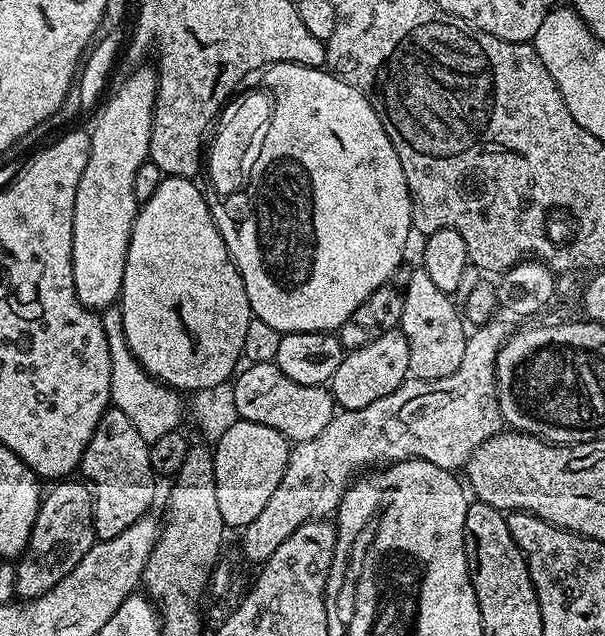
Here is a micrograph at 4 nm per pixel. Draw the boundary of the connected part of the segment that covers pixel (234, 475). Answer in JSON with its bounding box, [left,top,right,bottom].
[212,419,291,529]

